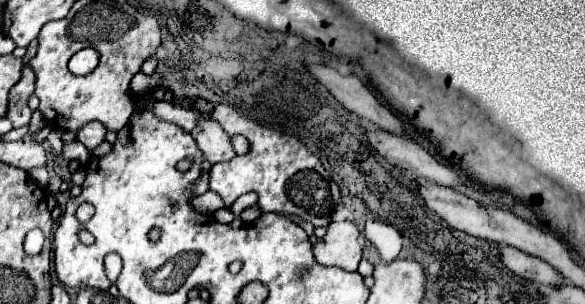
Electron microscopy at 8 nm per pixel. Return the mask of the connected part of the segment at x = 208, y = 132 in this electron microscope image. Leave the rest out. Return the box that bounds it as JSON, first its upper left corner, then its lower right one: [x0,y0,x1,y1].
[191,121,235,163]

